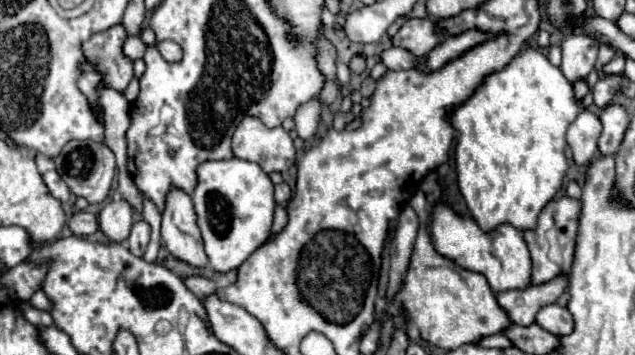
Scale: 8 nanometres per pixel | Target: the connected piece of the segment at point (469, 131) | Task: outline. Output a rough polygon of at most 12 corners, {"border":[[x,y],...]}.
{"border":[[536,46],[448,112],[472,218],[534,228],[572,84]]}

